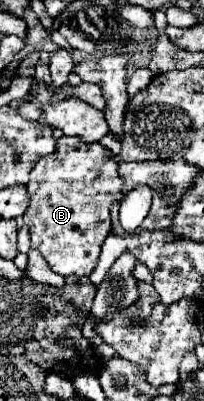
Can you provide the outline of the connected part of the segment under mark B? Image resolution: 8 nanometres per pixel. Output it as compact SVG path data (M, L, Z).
M61 136L57 140L57 150L49 156L43 156L37 166L31 170L31 182L27 190L31 194L31 204L23 216L23 222L31 232L31 248L37 248L47 260L53 272L61 276L89 276L97 266L99 250L107 234L111 232L111 204L121 196L123 178L117 174L117 160L101 144L85 144L79 138Z

